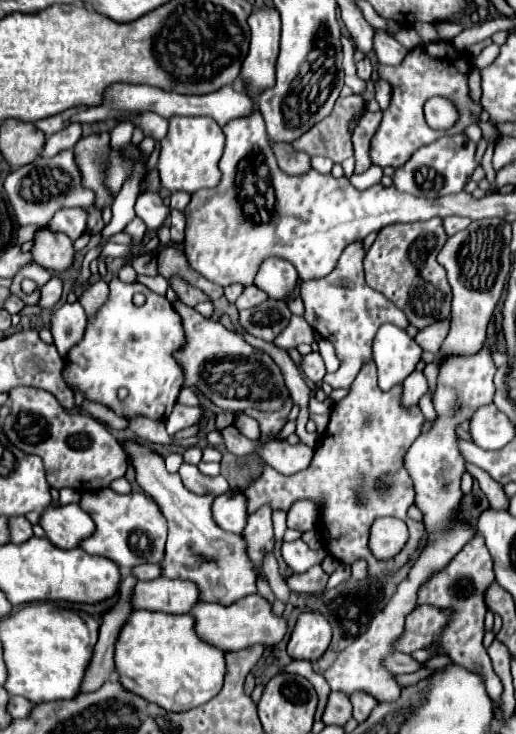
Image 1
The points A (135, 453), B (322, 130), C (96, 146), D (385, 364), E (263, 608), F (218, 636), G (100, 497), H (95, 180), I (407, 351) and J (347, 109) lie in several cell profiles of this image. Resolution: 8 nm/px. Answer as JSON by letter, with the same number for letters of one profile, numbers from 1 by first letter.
{"A":1,"B":2,"C":3,"D":4,"E":5,"F":5,"G":6,"H":3,"I":4,"J":2}

